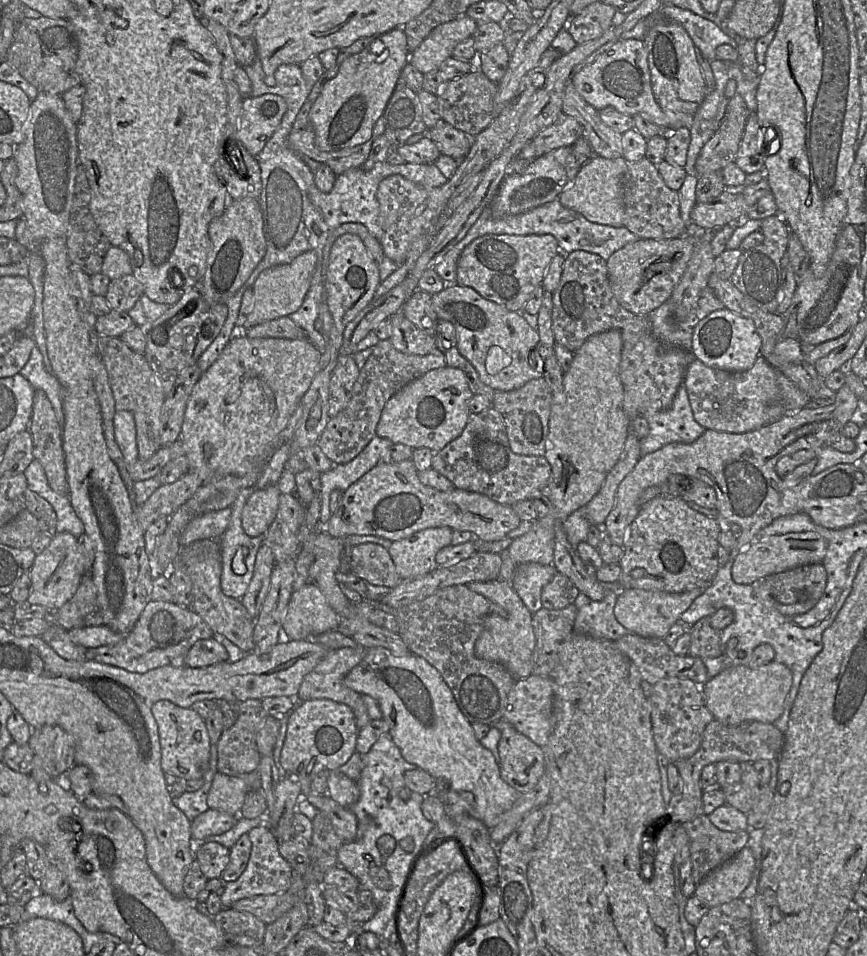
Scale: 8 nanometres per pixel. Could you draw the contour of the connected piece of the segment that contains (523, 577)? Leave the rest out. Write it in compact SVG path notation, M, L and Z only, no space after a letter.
M525 562L517 566L512 586L532 614L542 608L542 589L555 573L553 564Z

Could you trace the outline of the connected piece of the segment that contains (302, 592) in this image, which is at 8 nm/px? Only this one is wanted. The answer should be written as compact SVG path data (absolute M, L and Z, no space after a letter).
M306 583L292 592L282 621L288 640L313 639L337 630L339 617L314 583Z

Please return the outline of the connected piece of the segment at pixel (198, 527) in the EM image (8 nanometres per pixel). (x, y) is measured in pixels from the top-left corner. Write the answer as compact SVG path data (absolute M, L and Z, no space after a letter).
M231 508L208 512L194 518L180 536L181 547L196 540L219 538L226 531L231 516Z

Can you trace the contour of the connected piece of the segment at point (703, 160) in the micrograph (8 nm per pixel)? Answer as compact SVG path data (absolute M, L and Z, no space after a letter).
M735 94L728 100L718 130L703 146L695 163L698 176L721 171L734 162L750 111L744 99Z

